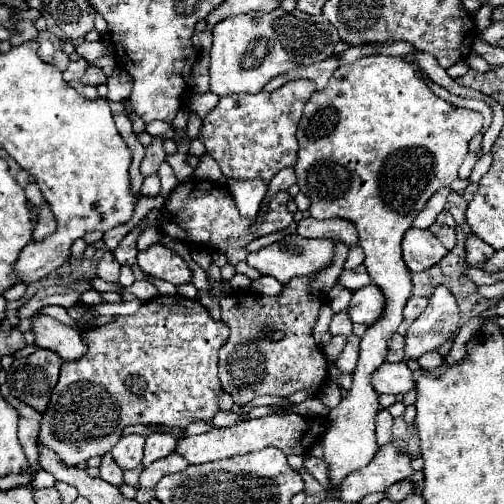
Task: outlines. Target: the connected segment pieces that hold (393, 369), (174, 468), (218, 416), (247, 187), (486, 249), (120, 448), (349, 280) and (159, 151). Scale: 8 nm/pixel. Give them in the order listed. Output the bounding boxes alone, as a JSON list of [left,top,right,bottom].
[[373,363,415,395],[139,451,189,489],[213,411,243,427],[227,179,267,217],[467,235,495,267],[111,435,145,469],[337,265,371,291],[139,137,165,175]]

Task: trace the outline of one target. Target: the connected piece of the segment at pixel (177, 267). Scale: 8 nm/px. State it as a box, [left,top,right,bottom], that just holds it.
[137,245,191,285]

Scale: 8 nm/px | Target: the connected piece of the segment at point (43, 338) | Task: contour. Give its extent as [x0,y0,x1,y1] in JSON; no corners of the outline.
[33,315,87,361]

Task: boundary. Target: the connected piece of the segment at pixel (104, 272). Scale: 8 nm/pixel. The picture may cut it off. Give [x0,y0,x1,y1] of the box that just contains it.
[97,253,121,283]

